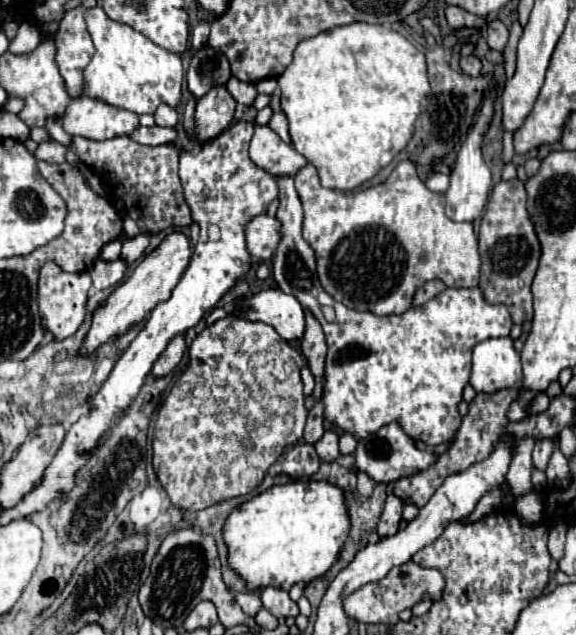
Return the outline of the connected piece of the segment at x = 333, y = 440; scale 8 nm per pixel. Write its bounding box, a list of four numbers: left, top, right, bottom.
[314,430,340,462]

